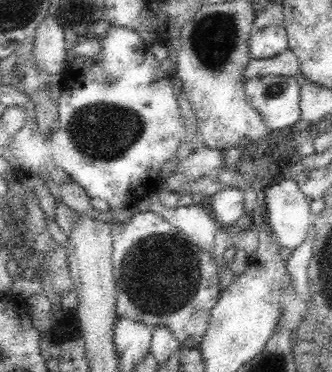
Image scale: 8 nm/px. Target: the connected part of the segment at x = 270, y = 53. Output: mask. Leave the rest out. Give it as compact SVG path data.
M269 24L249 37L252 60L268 59L288 48L287 31L282 24Z

